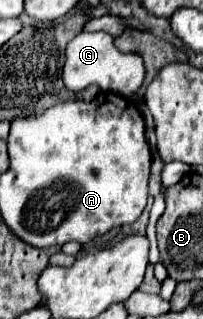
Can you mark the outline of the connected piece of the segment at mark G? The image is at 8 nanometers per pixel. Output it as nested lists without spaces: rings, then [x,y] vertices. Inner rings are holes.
[[[79,33],[65,51],[65,67],[63,67],[63,81],[67,89],[81,91],[89,85],[99,85],[103,91],[119,93],[123,97],[131,97],[145,79],[145,65],[141,55],[135,53],[121,53],[113,45],[113,37],[107,33]]]

